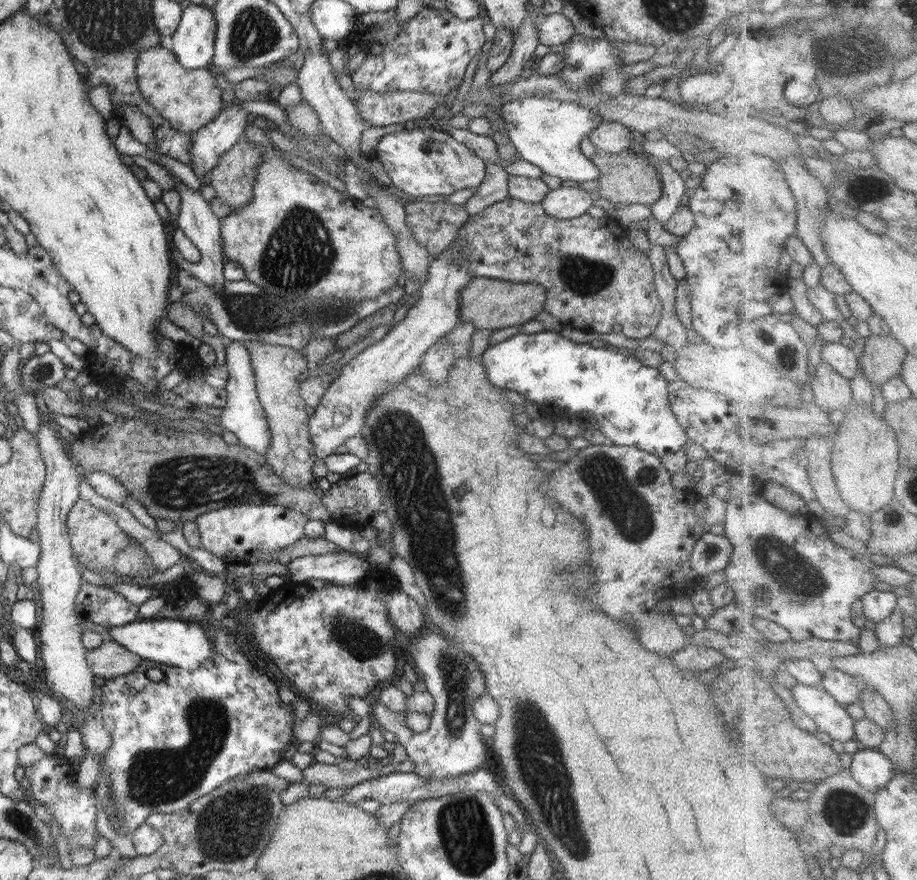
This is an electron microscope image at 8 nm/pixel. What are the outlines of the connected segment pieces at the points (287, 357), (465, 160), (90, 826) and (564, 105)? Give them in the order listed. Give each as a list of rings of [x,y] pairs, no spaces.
[[[245,340],[242,343],[248,347],[257,395],[272,434],[268,454],[265,456],[268,467],[286,484],[295,485],[296,488],[315,485],[313,466],[317,459],[313,454],[314,443],[310,441],[308,431],[307,422],[310,417],[306,413],[307,405],[299,394],[299,386],[302,381],[308,379],[308,373],[311,371],[309,362],[301,351],[288,346],[258,344],[253,340]]]
[[[421,125],[418,129],[402,129],[382,136],[376,144],[376,156],[389,174],[394,186],[413,197],[443,196],[458,193],[460,190],[478,188],[486,176],[485,163],[473,150],[456,142],[447,131],[431,125]]]
[[[55,753],[44,755],[33,764],[25,766],[25,777],[30,781],[26,791],[30,800],[35,804],[46,806],[51,815],[51,822],[60,826],[62,836],[67,838],[70,852],[77,848],[93,849],[98,831],[96,830],[96,806],[92,797],[92,787],[78,788],[76,786],[77,772],[71,769],[70,761],[64,755]]]
[[[525,96],[502,106],[508,136],[522,159],[534,163],[544,174],[556,176],[565,184],[596,180],[599,170],[580,151],[580,143],[603,120],[603,116],[578,104],[550,97]]]

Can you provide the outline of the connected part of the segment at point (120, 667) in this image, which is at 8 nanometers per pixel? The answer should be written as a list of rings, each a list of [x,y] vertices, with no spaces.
[[[103,642],[98,648],[87,650],[90,671],[102,679],[126,676],[136,670],[141,658],[114,642]]]

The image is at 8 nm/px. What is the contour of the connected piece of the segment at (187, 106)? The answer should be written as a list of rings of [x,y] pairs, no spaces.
[[[166,45],[142,50],[136,63],[137,85],[144,100],[175,129],[192,134],[219,115],[223,101],[222,90],[216,85],[215,71],[211,67],[186,70]]]

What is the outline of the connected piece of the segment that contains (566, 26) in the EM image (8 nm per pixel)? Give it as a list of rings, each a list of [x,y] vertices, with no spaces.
[[[562,13],[542,15],[535,22],[539,44],[554,46],[565,44],[574,35],[578,35],[571,20]]]

